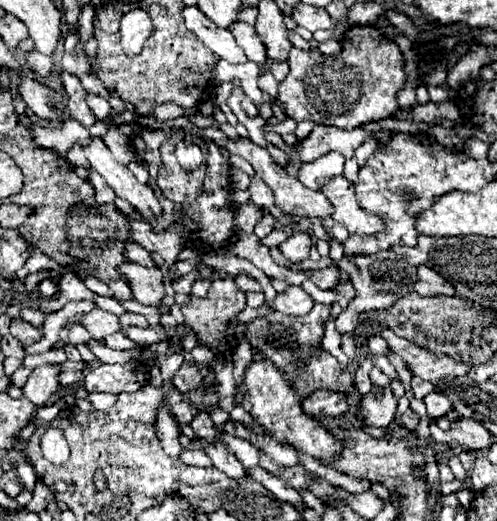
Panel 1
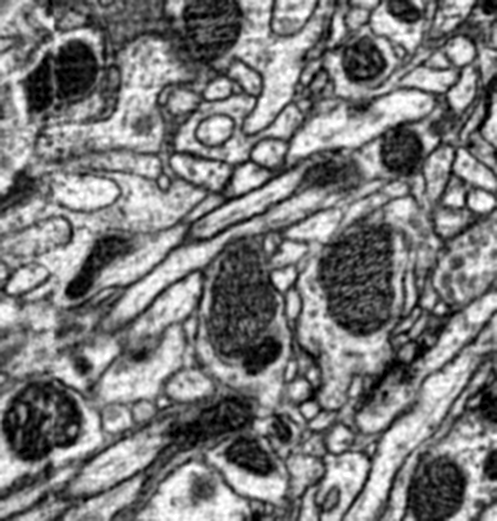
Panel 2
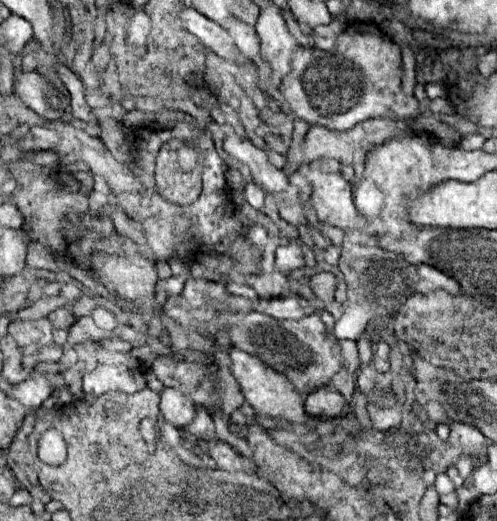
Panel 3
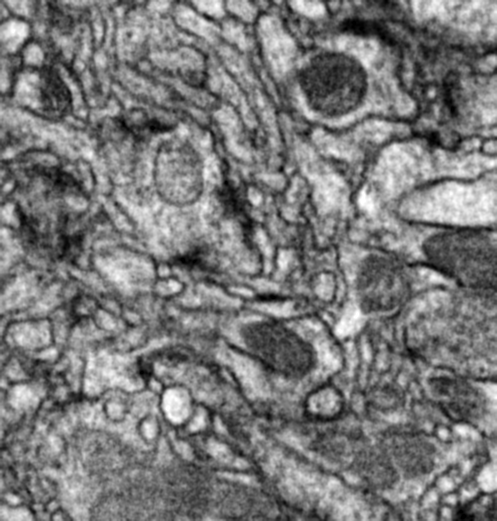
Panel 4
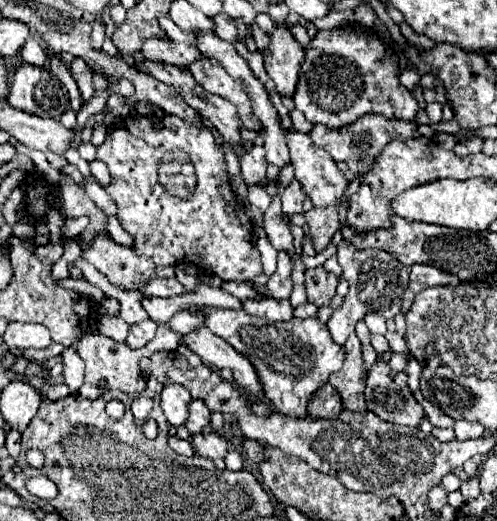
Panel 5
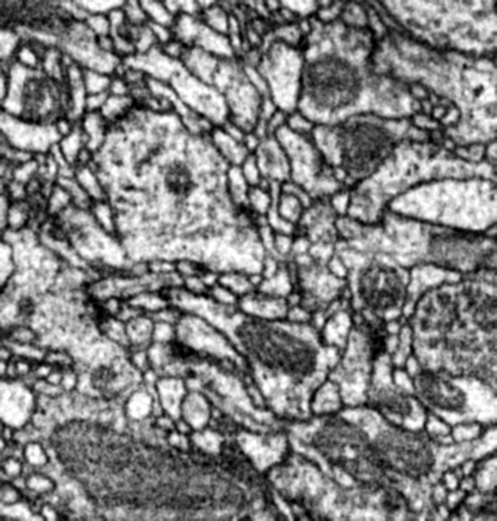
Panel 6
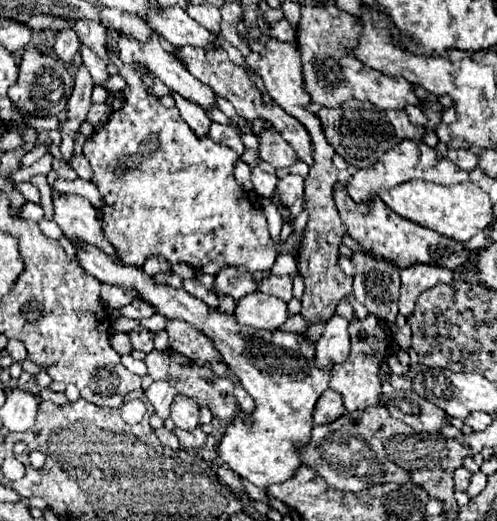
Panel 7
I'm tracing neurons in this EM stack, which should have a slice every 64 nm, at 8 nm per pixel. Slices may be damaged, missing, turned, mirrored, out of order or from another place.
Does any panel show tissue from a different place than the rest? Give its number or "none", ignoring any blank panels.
2

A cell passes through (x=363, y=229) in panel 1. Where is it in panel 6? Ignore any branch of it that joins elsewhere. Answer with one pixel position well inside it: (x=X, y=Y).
(x=308, y=169)

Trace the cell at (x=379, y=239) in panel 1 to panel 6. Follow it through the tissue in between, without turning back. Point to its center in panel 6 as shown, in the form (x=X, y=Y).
(x=412, y=163)

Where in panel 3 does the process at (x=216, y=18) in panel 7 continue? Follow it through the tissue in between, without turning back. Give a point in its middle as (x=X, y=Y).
(x=245, y=38)

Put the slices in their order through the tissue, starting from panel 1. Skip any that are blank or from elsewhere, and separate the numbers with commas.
1, 3, 4, 5, 6, 7

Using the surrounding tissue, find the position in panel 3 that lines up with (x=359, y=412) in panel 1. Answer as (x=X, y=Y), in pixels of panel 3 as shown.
(x=361, y=414)

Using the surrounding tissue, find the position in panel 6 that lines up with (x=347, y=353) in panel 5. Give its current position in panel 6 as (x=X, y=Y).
(x=348, y=353)

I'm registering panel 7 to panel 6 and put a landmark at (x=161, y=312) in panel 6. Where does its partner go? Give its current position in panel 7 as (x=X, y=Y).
(x=160, y=320)

